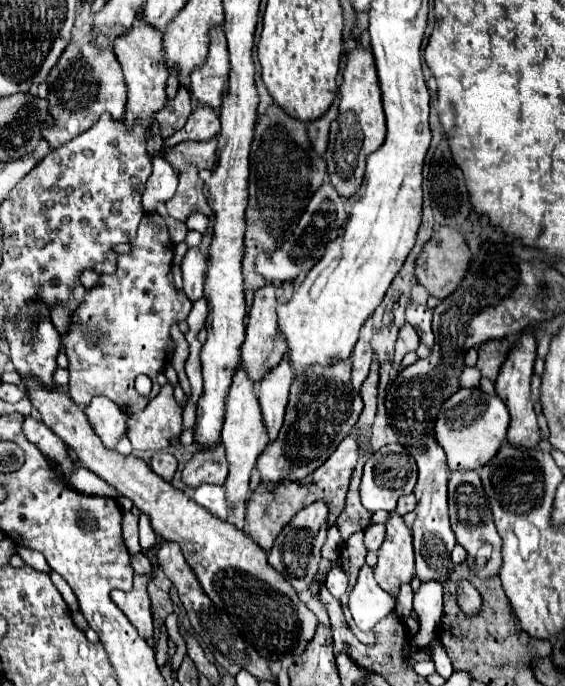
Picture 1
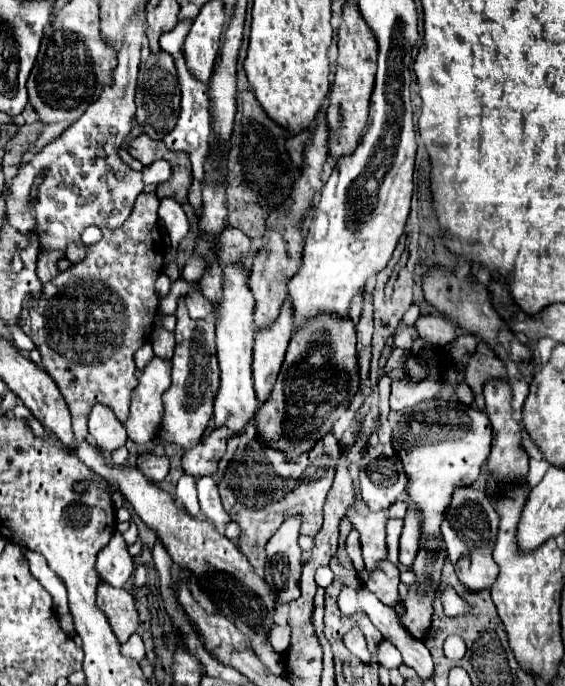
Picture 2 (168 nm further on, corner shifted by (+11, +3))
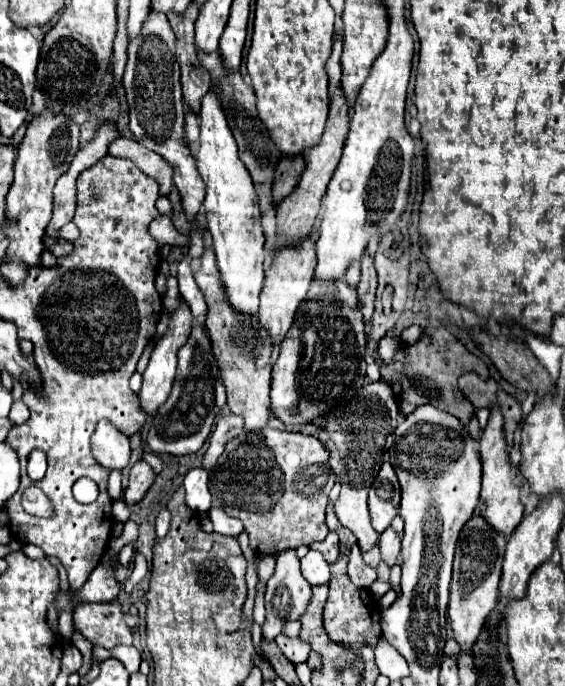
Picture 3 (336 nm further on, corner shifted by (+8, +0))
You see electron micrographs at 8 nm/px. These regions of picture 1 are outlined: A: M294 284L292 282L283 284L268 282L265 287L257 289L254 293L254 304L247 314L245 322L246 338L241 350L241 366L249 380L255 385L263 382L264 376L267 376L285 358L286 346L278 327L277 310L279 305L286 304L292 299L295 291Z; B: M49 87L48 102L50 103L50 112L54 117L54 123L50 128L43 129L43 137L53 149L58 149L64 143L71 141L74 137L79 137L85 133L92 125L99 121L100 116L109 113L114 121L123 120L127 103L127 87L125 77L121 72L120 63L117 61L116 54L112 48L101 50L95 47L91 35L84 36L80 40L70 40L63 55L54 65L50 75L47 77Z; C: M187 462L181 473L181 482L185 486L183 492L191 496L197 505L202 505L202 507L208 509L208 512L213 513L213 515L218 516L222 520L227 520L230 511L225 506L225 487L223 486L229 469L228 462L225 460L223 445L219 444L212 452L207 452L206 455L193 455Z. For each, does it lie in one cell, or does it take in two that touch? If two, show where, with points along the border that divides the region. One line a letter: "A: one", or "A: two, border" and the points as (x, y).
A: one
B: one
C: two, border (222, 486), (202, 482), (190, 493), (191, 495)

